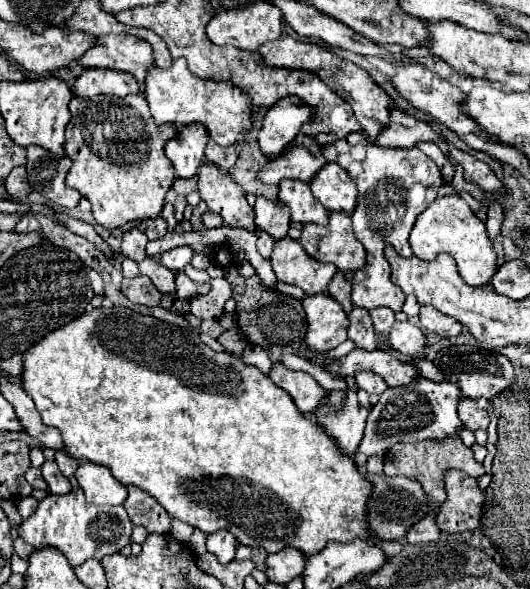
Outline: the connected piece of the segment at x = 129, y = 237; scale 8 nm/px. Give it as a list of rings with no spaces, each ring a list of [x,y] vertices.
[[[129,229],[123,233],[123,243],[121,243],[121,255],[133,259],[133,261],[143,261],[147,257],[145,253],[145,245],[147,245],[147,235],[143,229]]]

